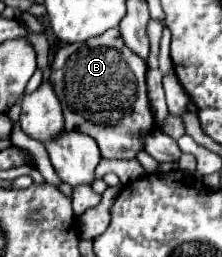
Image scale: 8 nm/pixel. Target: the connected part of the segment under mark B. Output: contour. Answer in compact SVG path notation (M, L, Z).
M110 29L108 33L102 33L88 41L68 43L60 47L52 61L50 81L54 83L58 99L62 103L66 131L90 135L98 143L102 159L134 159L140 151L144 151L144 135L156 125L146 93L146 71L146 63L130 47L126 47L118 29Z

